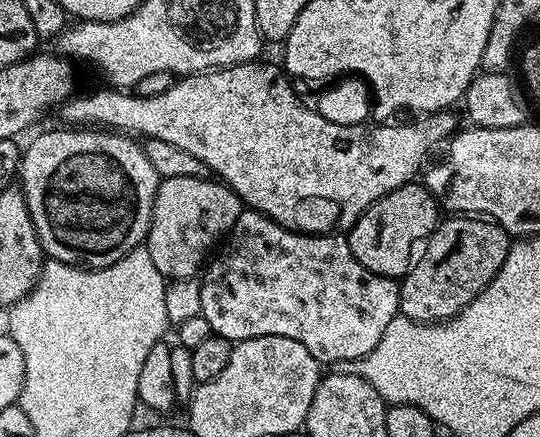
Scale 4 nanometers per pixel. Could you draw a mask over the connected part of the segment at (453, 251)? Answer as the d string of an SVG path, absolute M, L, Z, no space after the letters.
M453 214L445 219L438 223L424 241L415 263L405 273L399 284L401 289L400 315L417 320L420 324L436 324L459 315L495 278L495 274L499 274L499 266L503 266L509 253L511 237L492 219L478 218L473 214Z

